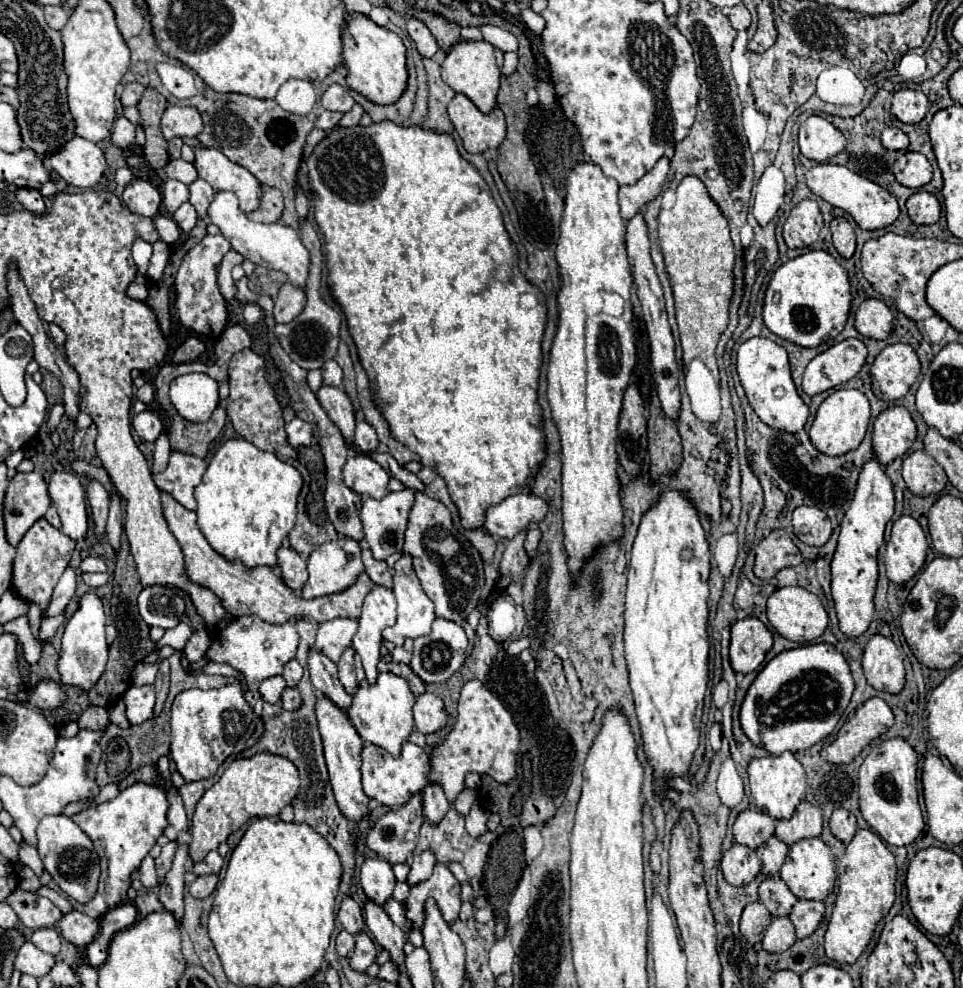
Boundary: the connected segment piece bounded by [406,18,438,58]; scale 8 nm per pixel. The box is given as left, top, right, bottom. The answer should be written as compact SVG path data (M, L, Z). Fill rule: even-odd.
M410 18L408 20L408 26L406 26L410 38L414 40L418 52L422 58L432 58L436 52L438 52L438 44L436 44L436 38L430 34L430 30L416 18Z

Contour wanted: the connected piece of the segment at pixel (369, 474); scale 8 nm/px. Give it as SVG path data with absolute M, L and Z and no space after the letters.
M350 454L342 474L344 474L344 484L362 496L372 496L380 500L388 494L390 476L370 456Z

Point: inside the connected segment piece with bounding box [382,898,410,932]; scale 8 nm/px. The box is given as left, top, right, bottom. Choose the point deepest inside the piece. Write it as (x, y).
(394, 909)

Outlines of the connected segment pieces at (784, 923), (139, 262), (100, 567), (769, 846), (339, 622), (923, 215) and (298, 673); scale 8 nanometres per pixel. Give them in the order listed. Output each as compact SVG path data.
M774 918L772 924L768 926L764 940L762 940L762 948L766 952L784 952L788 950L792 944L796 942L796 932L792 928L790 918Z
M136 240L134 246L132 246L132 256L134 256L134 262L138 266L138 272L142 276L146 276L146 270L148 270L148 260L152 256L152 244L144 242L144 240Z
M88 556L88 558L82 560L80 570L82 570L82 572L106 572L106 564L104 564L104 560L98 558L98 556Z
M770 836L756 852L758 852L758 858L762 860L762 872L768 876L776 876L788 856L788 846L776 836Z
M334 618L320 624L314 648L326 654L332 662L338 662L342 652L352 644L352 636L358 630L358 620L354 618Z
M918 190L906 200L908 216L916 224L934 224L940 218L940 202L934 194L926 190Z
M290 660L286 666L284 666L284 672L282 672L282 676L284 676L284 680L286 680L286 684L290 686L290 688L294 688L298 682L300 682L300 678L302 678L302 666L296 662L296 660Z

